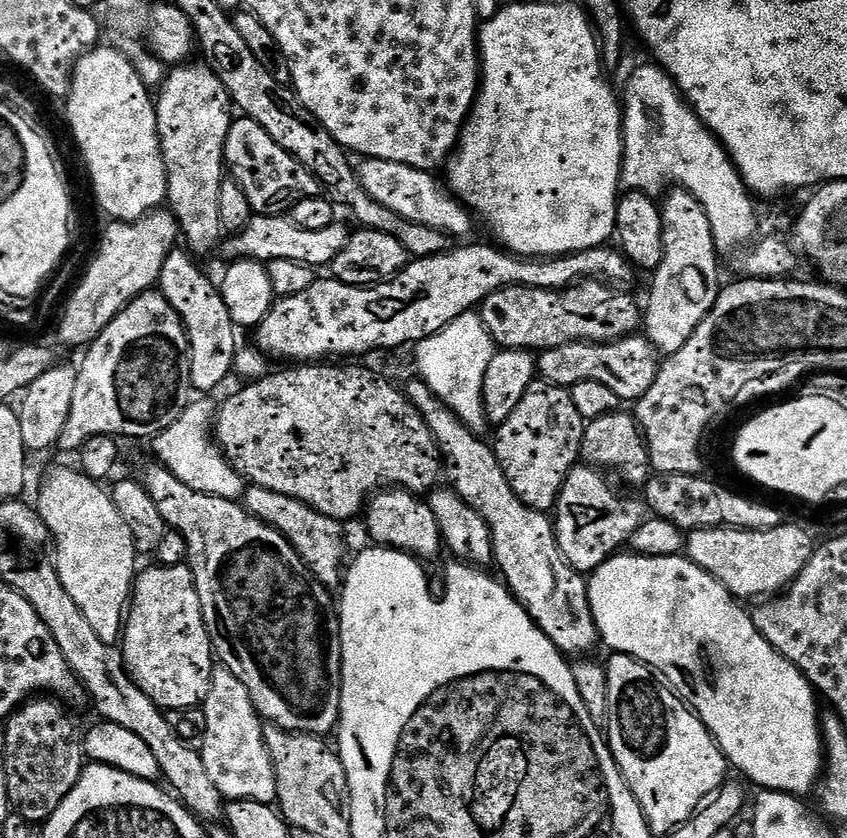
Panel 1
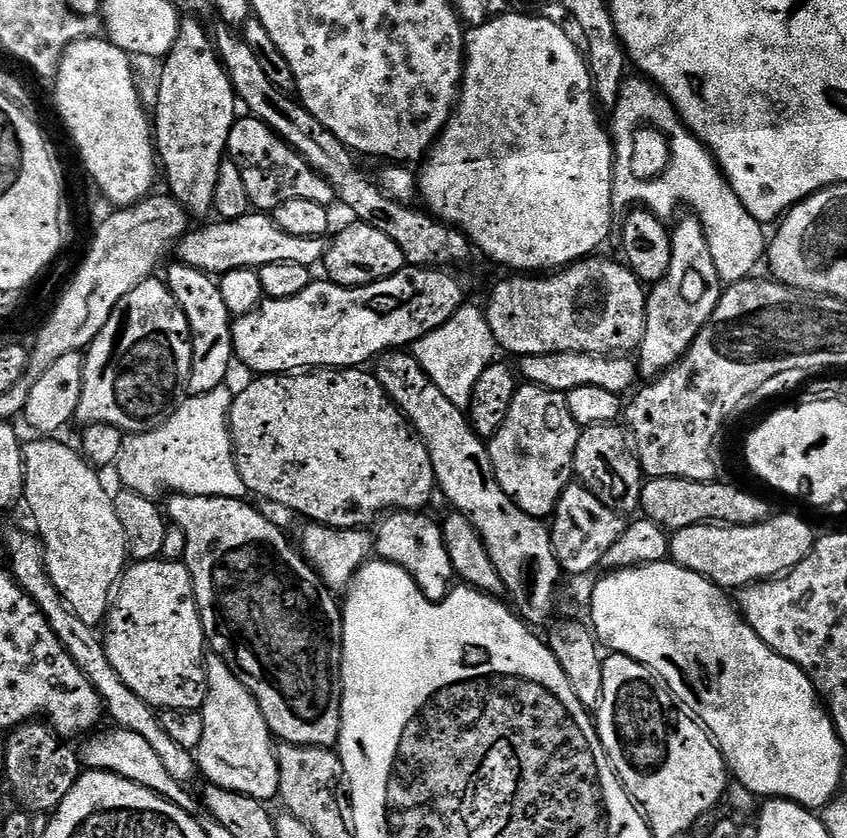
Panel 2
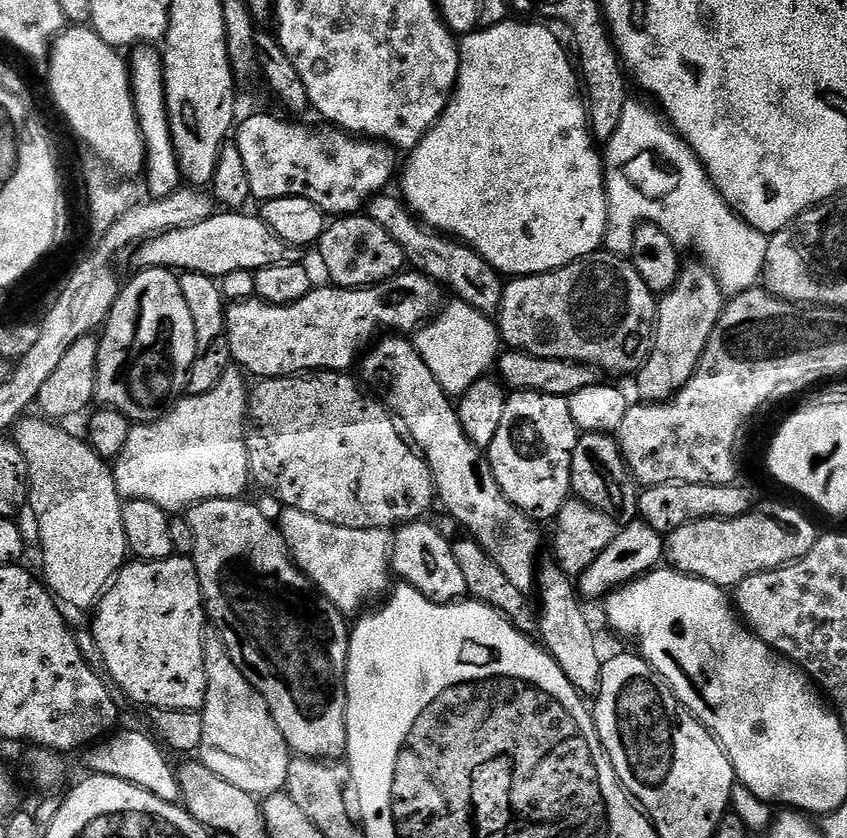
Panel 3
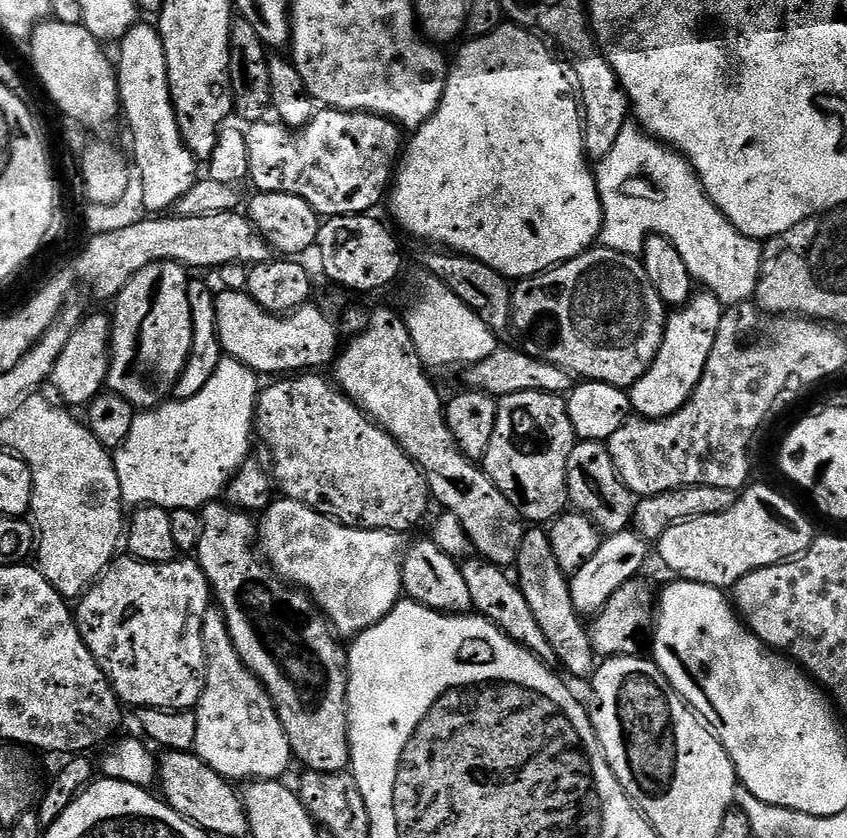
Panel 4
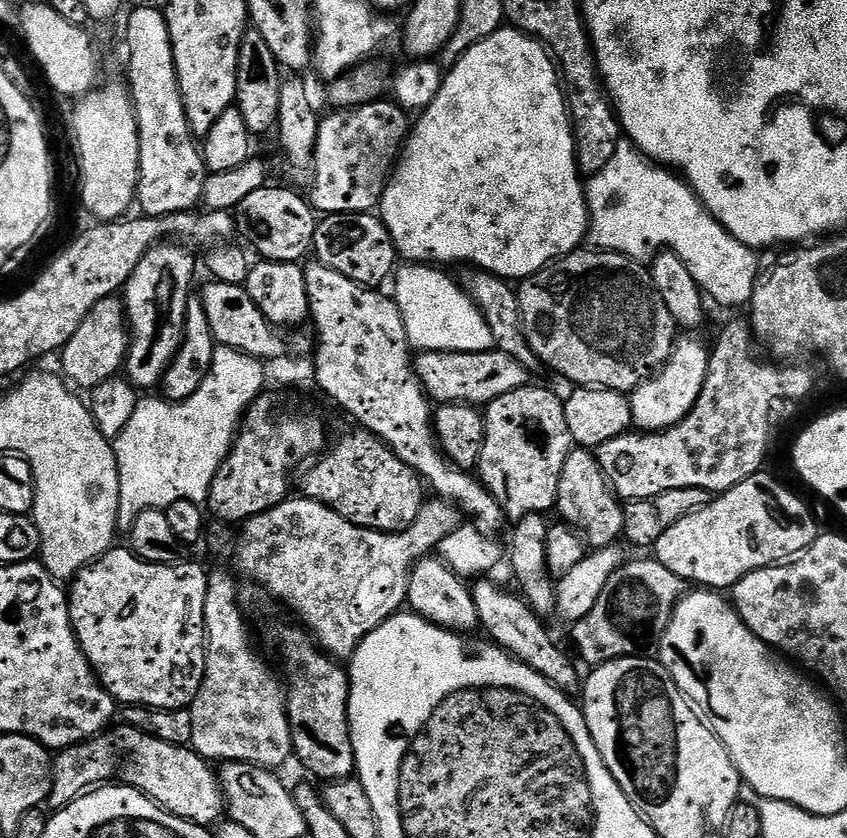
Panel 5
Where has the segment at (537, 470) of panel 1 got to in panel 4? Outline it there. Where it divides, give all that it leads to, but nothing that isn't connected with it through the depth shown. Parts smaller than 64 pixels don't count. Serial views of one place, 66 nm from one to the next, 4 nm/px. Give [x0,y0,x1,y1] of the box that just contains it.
[482,392,578,526]

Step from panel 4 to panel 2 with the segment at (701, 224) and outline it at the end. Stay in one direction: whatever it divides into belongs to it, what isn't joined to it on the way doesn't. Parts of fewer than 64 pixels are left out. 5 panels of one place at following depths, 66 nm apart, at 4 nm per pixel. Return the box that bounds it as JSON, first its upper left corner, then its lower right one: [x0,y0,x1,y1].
[610,74,766,285]

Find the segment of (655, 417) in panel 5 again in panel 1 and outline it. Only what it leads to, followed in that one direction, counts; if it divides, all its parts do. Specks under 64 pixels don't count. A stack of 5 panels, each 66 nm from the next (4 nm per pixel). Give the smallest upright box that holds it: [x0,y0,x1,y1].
[642,186,722,357]

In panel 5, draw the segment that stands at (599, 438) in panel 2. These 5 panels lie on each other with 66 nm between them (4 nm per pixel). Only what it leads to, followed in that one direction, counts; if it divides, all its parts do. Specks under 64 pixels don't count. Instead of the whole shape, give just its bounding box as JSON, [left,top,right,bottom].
[555,447,624,549]

